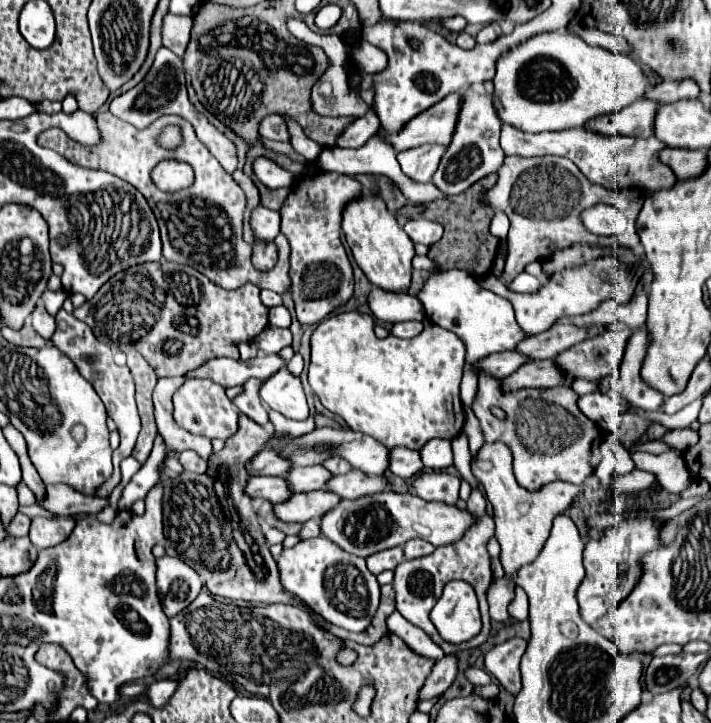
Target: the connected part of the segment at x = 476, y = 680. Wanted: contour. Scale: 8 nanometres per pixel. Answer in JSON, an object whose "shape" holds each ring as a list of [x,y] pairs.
{"shape":[[[468,667],[464,671],[466,679],[476,687],[476,685],[488,685],[490,683],[490,675],[484,669],[476,669],[476,667]]]}

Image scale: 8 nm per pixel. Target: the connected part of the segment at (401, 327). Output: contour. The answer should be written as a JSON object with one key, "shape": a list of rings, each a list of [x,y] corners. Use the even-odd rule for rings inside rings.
{"shape":[[[412,321],[412,323],[396,323],[392,327],[392,335],[400,337],[400,339],[414,339],[416,335],[422,333],[422,323],[420,321]]]}

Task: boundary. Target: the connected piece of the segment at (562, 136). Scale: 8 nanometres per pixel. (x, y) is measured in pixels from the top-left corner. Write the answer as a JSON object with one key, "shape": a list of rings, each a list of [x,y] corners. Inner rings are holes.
{"shape":[[[502,125],[500,145],[506,155],[520,155],[520,157],[544,157],[556,155],[574,161],[574,165],[582,171],[582,175],[590,183],[598,183],[612,191],[622,191],[628,187],[648,189],[648,191],[662,191],[672,189],[678,177],[674,171],[658,159],[658,153],[666,147],[660,139],[648,137],[628,137],[628,135],[600,135],[590,129],[568,129],[556,133],[524,133],[516,127]]]}

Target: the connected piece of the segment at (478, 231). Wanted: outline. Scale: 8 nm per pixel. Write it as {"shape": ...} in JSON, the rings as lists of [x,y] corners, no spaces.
{"shape":[[[448,197],[438,199],[436,203],[428,203],[424,217],[444,225],[444,239],[430,247],[428,257],[436,261],[440,269],[464,269],[470,275],[486,275],[488,271],[492,271],[500,243],[490,233],[492,215],[494,213],[490,205],[460,205],[460,197]]]}

